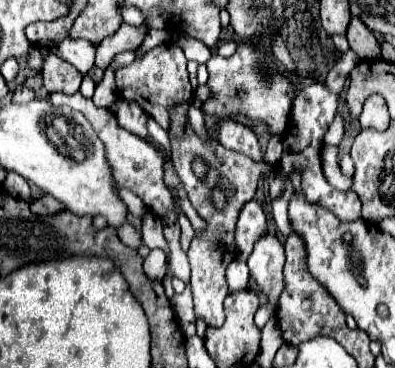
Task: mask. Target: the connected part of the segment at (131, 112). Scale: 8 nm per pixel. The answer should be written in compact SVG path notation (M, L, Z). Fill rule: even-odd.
M118 99L120 107L116 111L116 117L120 121L120 125L138 135L138 137L144 137L146 141L154 141L150 135L148 135L148 129L146 129L146 121L148 121L148 115L138 107L138 105L132 105L132 101L122 101Z

